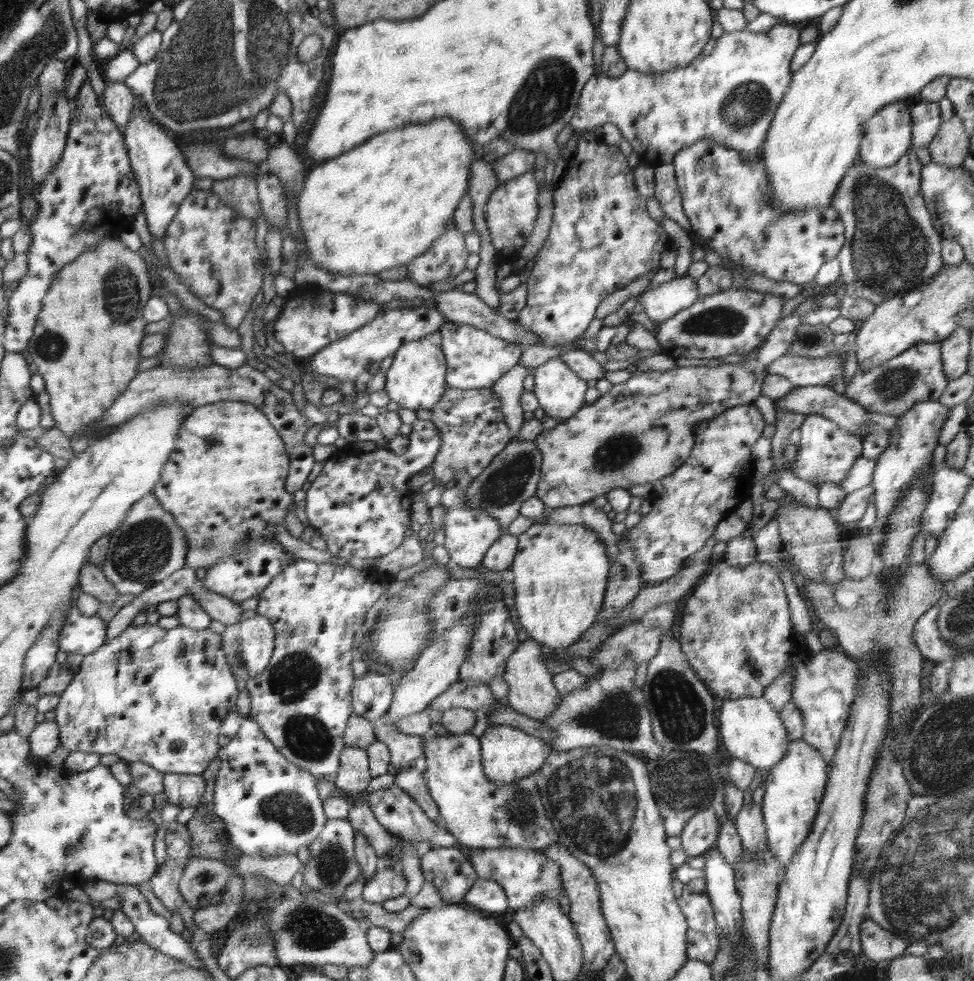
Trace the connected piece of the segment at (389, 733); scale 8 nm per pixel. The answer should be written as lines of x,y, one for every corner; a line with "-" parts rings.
380,721
372,723
375,728
375,738
386,743
391,751
392,770
412,768
415,761
424,756
425,744
422,737
404,734
394,726

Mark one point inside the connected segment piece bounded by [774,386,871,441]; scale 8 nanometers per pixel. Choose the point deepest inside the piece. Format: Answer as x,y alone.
846,413

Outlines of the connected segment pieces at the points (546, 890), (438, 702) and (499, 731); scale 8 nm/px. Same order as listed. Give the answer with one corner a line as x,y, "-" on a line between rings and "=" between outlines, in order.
465,846
465,852
462,854
471,862
478,877
494,880
502,886
507,896
509,913
525,908
543,896
558,900
563,891
563,879
559,864
548,859
543,852
525,848
479,847
469,850
469,847
=
457,681
446,693
440,694
440,697
431,702
428,711
444,712
450,708
462,707
474,712
482,708
487,714
490,714
497,703
488,685
468,687
466,683
=
512,726
488,727
479,739
482,743
483,770
496,786
510,786
522,778
528,778
529,774
534,775
552,753
543,739

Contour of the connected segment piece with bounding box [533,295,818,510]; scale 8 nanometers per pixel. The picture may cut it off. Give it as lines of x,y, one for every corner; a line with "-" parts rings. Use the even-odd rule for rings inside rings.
815,295
811,296
800,305
799,308
796,308
792,314
787,314
784,319
780,319
776,326
772,329
772,332
766,337
766,340
759,346
756,350
744,354
741,357
746,359
744,365
738,365
734,363
723,363
718,367
708,367
708,366
696,366
696,367
678,367
670,371
634,371
631,372
630,378
623,382
622,384
614,384
610,392
606,392
595,402
590,403
589,405
584,405
574,417
570,417
567,421
556,425
552,429
547,431
542,431
534,440
536,448
540,450
540,454
543,456
541,465
541,475
537,484
536,496
544,502
548,510
554,508
562,508
566,506
574,506
576,504
583,505
584,503
591,502
596,496
605,495
607,492
610,492
612,489
630,489
636,484
655,484
661,478
668,474
672,474
677,468
680,468
684,462
687,461
687,458
690,456
690,452
695,444
695,426
702,422
703,420
716,418
719,414
722,414
725,410
731,409
733,406
738,405
748,405
753,403
754,400
761,394
761,386
764,382
764,379
768,376
767,366
770,363
773,363
777,358
780,358
783,354
789,352
791,344
797,338
797,328
800,328
803,325
803,319
800,318
802,313
808,313
818,306
816,305

